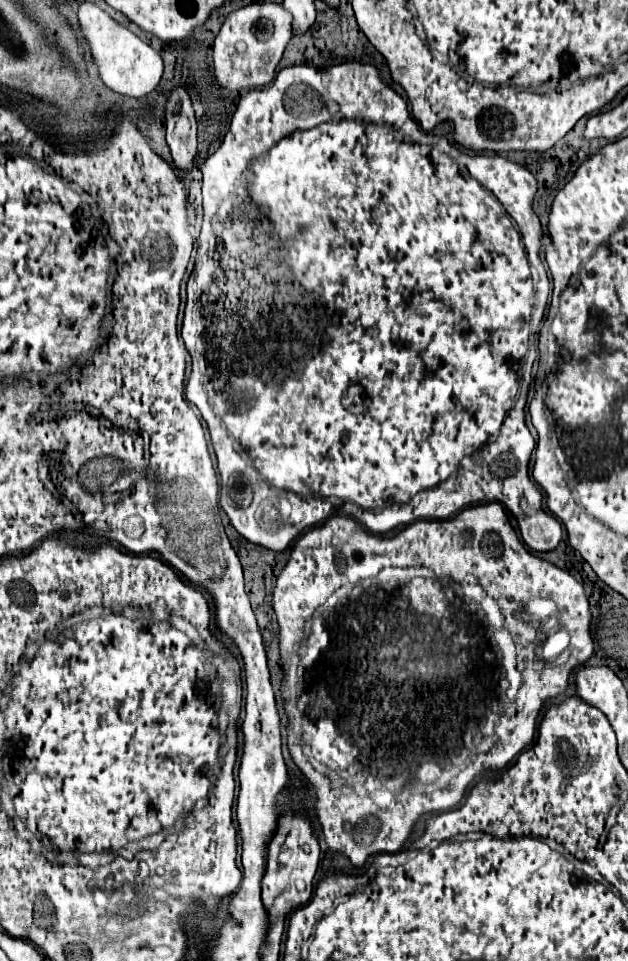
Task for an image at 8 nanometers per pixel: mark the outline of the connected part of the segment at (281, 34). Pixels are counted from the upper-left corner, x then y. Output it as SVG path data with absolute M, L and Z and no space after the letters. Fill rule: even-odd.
M261 2L239 8L227 16L221 32L215 38L213 62L215 76L221 86L229 90L251 90L269 84L275 76L275 68L283 56L285 46L293 36L291 16L277 2Z

